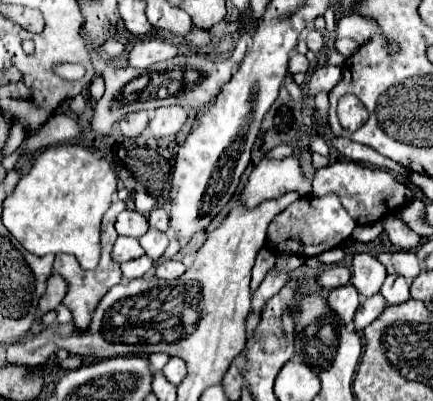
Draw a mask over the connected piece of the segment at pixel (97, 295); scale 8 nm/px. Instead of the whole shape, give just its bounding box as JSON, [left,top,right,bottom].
[53,199,125,331]

